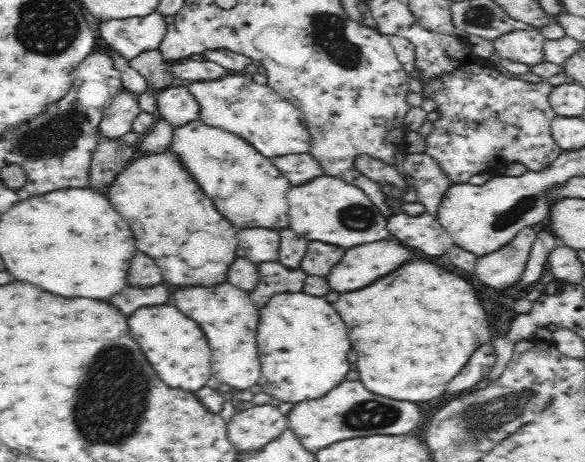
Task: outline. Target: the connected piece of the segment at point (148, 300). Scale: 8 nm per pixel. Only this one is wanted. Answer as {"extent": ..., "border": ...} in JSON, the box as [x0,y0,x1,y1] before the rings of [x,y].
{"extent":[109,286,167,314],"border":[[[127,286],[109,300],[109,304],[113,304],[123,314],[129,314],[141,306],[153,306],[153,304],[163,304],[163,302],[167,302],[165,286],[155,286],[155,288]]]}

